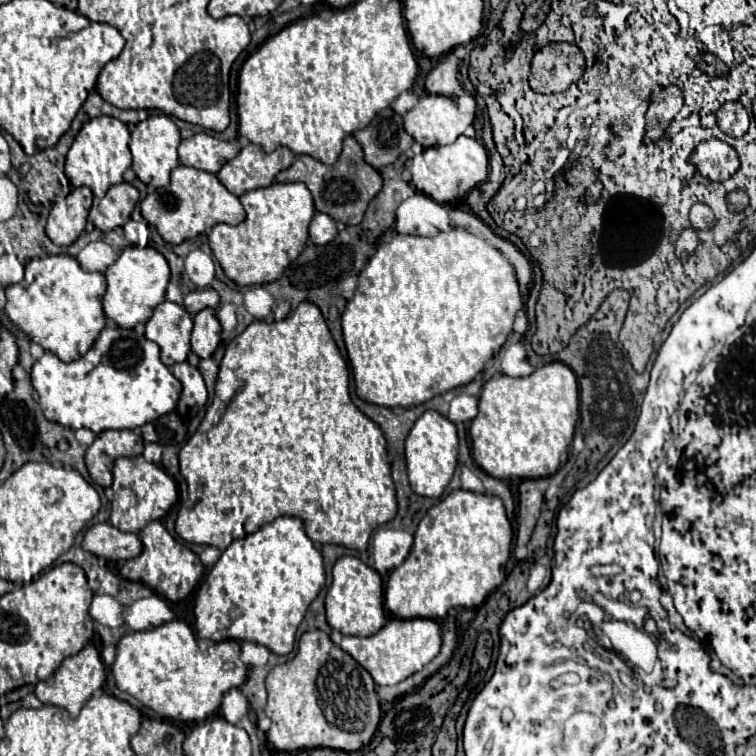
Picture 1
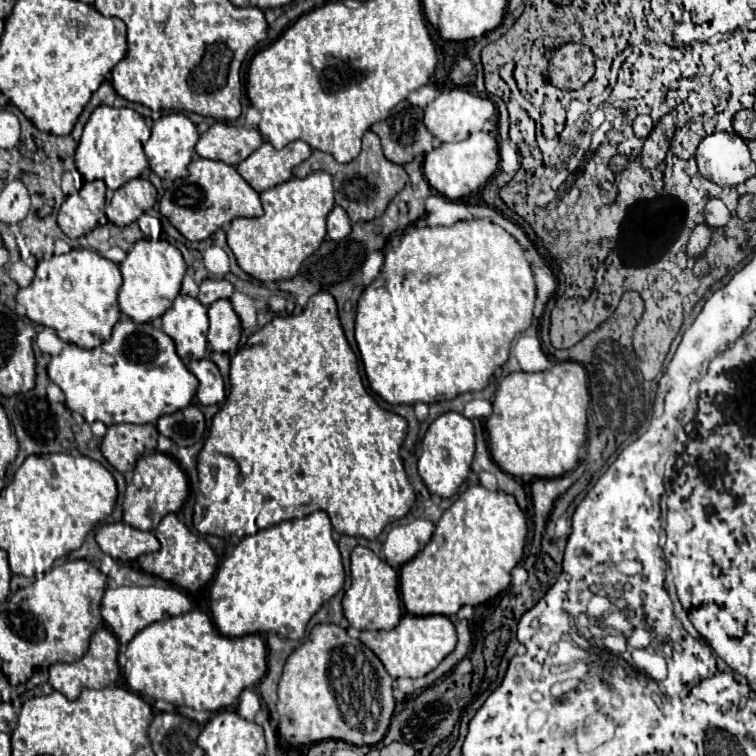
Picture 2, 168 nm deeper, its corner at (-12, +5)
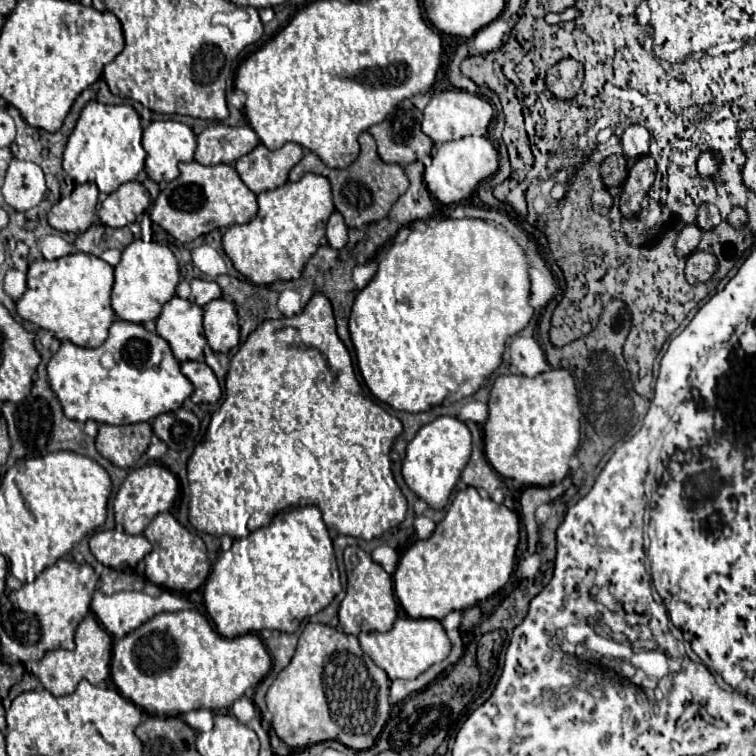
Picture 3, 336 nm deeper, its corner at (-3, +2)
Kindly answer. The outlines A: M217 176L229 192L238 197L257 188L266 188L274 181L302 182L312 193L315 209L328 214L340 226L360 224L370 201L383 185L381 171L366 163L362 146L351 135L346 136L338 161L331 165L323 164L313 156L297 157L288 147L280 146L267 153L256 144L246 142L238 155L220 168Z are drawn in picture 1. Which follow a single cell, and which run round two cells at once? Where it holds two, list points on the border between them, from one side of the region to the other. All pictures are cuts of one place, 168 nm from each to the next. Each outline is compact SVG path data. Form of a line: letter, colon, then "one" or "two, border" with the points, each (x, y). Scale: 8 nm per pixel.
A: two, border (296, 156), (292, 163), (274, 178), (275, 180)

